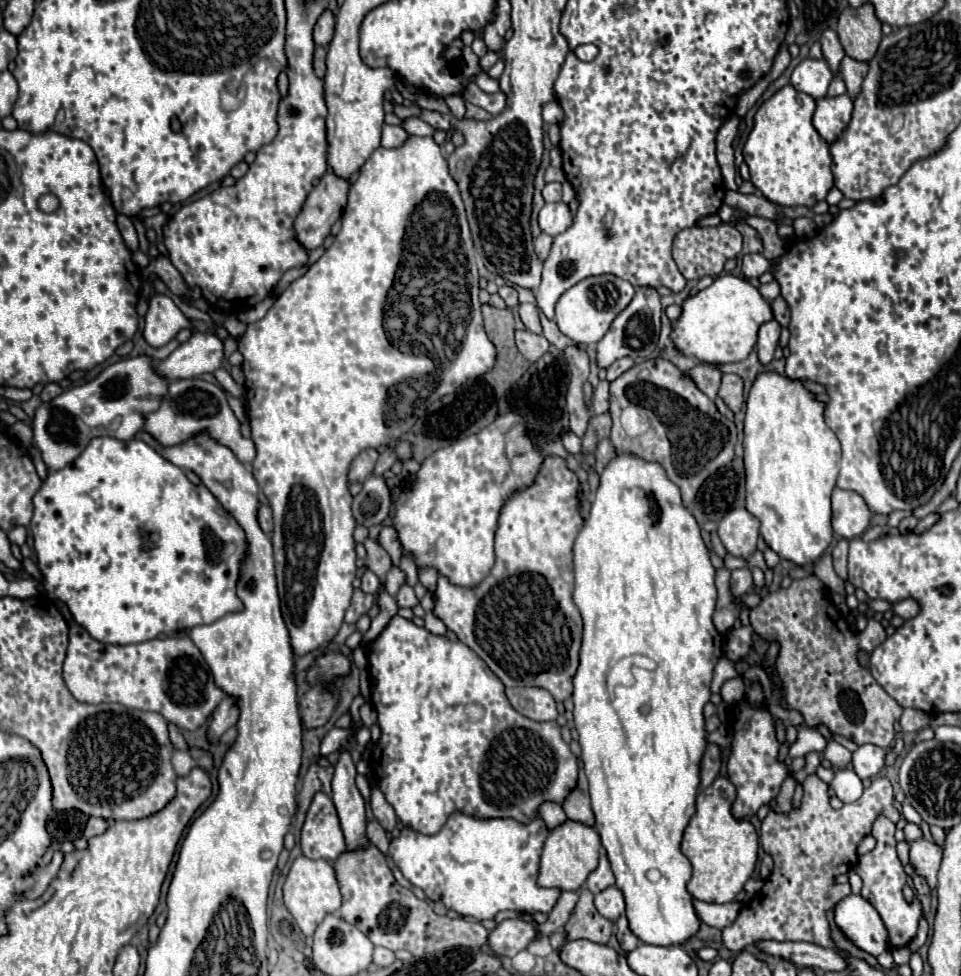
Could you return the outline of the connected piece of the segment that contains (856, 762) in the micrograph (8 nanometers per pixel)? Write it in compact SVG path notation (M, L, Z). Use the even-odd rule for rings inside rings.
M864 744L852 754L852 768L862 780L874 778L884 768L884 756L886 756L884 748Z

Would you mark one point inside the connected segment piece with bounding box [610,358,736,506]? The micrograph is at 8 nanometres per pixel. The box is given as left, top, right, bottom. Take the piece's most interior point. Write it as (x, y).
(691, 441)

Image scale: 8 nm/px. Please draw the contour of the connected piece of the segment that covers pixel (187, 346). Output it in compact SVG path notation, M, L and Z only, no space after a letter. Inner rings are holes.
M194 332L190 340L180 344L166 360L158 362L154 372L166 380L196 378L222 366L222 340L214 334Z

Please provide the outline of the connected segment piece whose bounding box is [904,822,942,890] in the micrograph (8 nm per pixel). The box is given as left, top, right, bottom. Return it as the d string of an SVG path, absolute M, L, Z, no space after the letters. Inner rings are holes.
M910 822L906 824L904 834L906 834L906 840L910 842L910 862L916 868L916 874L924 876L928 880L928 886L934 890L936 874L942 862L942 846L922 838L920 828Z

